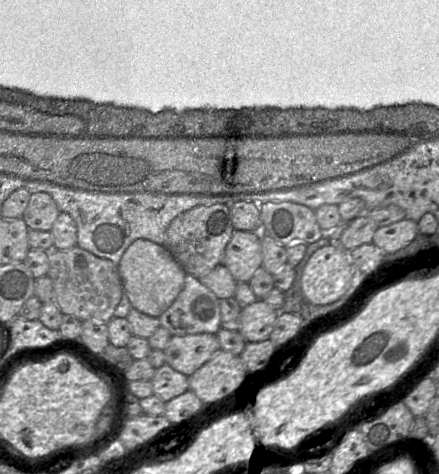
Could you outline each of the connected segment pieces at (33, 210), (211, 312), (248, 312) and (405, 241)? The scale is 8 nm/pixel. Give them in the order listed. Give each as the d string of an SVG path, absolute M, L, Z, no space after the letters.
M37 192L32 193L22 218L29 230L51 231L60 213L57 203L49 194Z
M188 274L185 284L186 299L180 304L181 309L177 307L177 300L175 306L169 306L158 318L160 326L166 328L172 336L184 336L188 334L197 333L211 333L216 334L221 328L221 315L220 315L220 300L219 298L206 287L197 277Z
M263 299L242 307L239 332L246 342L268 340L280 312L274 311Z
M404 218L396 223L379 227L374 233L372 243L390 254L406 247L418 234L420 234L418 223Z

